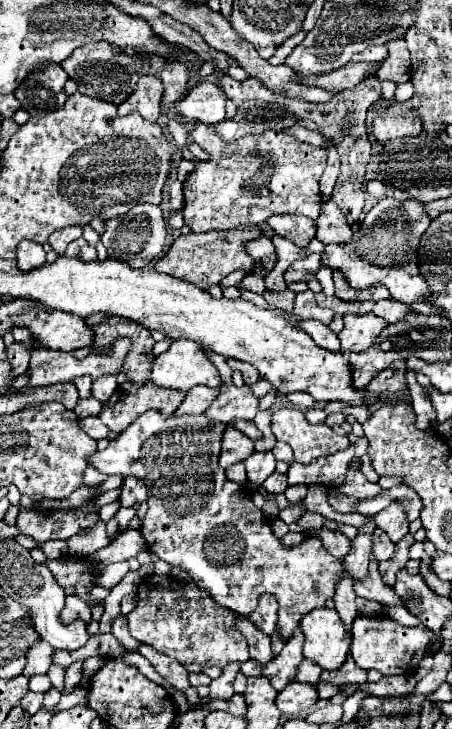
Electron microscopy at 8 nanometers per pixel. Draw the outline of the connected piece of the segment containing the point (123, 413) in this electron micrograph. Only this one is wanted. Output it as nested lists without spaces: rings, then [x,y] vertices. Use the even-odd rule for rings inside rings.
[[[126,381],[114,391],[114,395],[102,407],[98,417],[110,431],[120,433],[134,419],[138,419],[146,409],[174,413],[184,397],[186,397],[186,391],[182,389],[158,387],[152,381],[146,381],[144,385],[134,385]]]

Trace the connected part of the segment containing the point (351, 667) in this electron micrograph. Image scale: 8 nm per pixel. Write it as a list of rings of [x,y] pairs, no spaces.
[[[348,655],[348,659],[344,661],[344,665],[336,671],[322,671],[322,681],[326,683],[334,683],[334,685],[346,685],[346,683],[356,683],[362,685],[366,683],[366,671],[360,669],[354,659]]]

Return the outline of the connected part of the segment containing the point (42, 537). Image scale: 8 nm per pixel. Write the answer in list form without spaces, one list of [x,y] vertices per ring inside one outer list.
[[[86,501],[84,507],[76,511],[54,511],[46,515],[38,515],[38,511],[22,507],[16,527],[22,535],[32,537],[36,543],[46,543],[50,539],[68,539],[80,529],[98,523],[98,513],[88,513],[88,509],[90,501]]]

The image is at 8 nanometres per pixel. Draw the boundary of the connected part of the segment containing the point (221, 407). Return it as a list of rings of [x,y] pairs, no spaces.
[[[202,348],[204,353],[208,355],[208,358],[214,363],[214,366],[218,369],[220,377],[222,377],[222,389],[220,394],[214,403],[208,407],[208,415],[214,419],[214,421],[220,421],[220,423],[230,423],[234,419],[254,419],[256,417],[256,411],[258,411],[258,405],[260,405],[260,397],[256,397],[252,393],[250,387],[234,387],[231,379],[231,369],[227,364],[227,359],[218,355],[212,351],[207,351]]]

